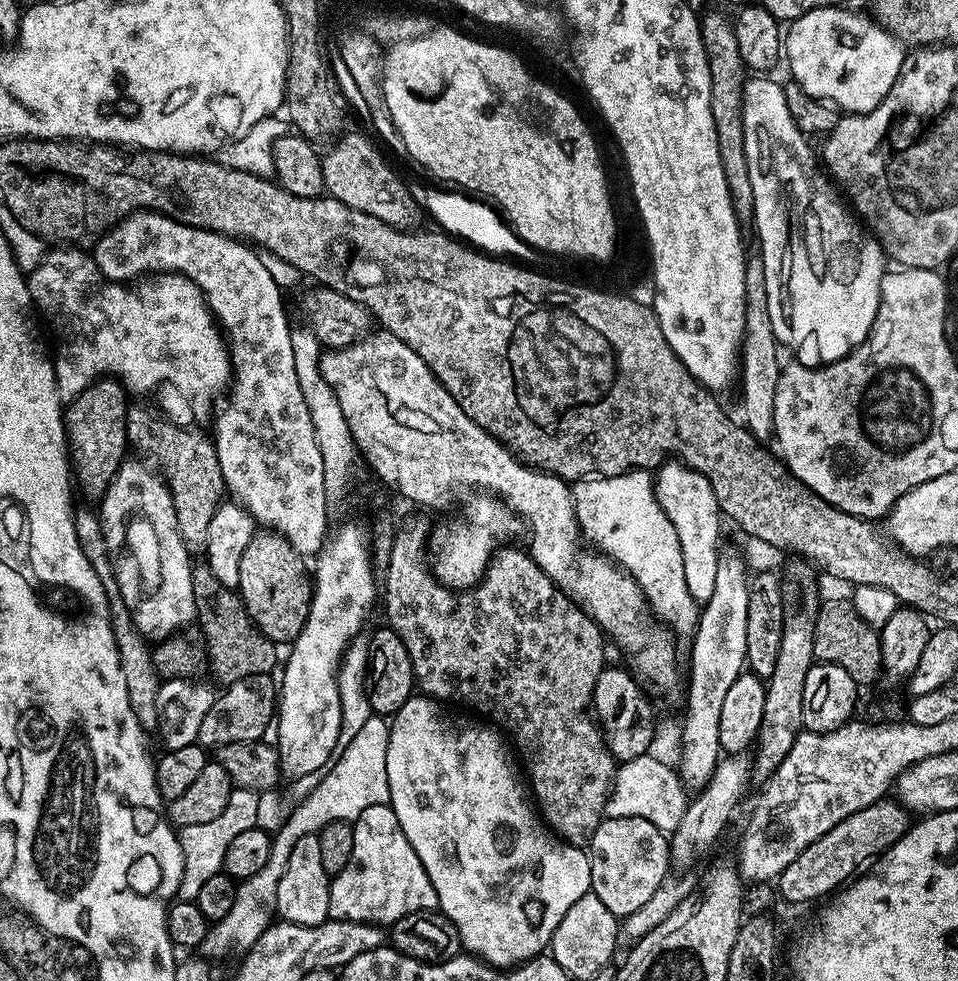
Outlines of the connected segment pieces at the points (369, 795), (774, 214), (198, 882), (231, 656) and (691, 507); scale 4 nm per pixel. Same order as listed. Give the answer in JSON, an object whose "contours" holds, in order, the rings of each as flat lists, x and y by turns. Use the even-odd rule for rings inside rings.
{"contours":[[[374,714,366,718,365,724,358,729,358,734,354,734,350,746,339,752,327,771,320,776,318,786,314,786,314,790,310,790,304,801,293,808,290,818,272,836,270,858,266,861,266,866,262,866,258,874,237,883,234,907,230,909,230,914,209,927,206,938,199,946,199,951,205,957,216,961,230,955,235,948,247,950,268,929,272,920,270,914,276,909,278,882,282,882,282,874,286,871,286,862,290,862,290,850,294,850,294,842,317,835,323,828,330,826,330,822,354,822,362,814,362,810,369,806,389,803,390,786,386,778,389,727,389,721,385,717]],[[756,74,744,81,742,134,746,140,746,166,750,166,750,186,754,186,752,220,754,225,756,224,756,236,760,239,758,255,762,258,764,273,766,274,766,302,770,306,770,326,774,326,777,341,783,347,785,344,790,351,796,352,796,356,794,356,795,363,807,368,822,368,825,364,838,362,848,353,854,352,858,345,868,337,874,318,878,314,880,287,886,271,886,257,884,249,880,246,880,241,871,232,867,231,865,225,853,215,849,205,842,199,841,193,834,187,833,181,818,167,818,156,811,145,808,144,808,137,798,130,794,118,790,118,790,109,786,106,784,84,781,81,768,79,772,78,765,78,763,75]],[[233,787,230,802,226,802,226,810,222,810,222,814,218,814,218,818,214,818,210,822,202,822,202,826,186,826,179,829,178,835,184,855,179,899,195,902,198,898,198,890,202,890,204,883,209,878,214,878,214,874,222,871,226,850,230,850,230,842,234,842,234,838,238,838,238,834,256,827,259,797,260,793,251,792,249,788]],[[200,562,193,567,192,585,194,586,194,606,198,613,199,635,204,647,208,649,207,667,227,686,242,678,254,674,269,674,276,664,278,646,250,618,240,600,239,591,222,586,210,570,207,562]],[[665,462,655,469,654,491,666,518,678,534,682,546,682,570,686,573,686,590,702,606,714,594,714,581,718,575,720,548,720,503,706,478,682,462]]]}

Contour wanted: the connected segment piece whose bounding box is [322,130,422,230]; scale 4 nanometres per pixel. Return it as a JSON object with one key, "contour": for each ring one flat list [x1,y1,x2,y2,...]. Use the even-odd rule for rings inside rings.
{"contour":[[345,131,333,144,336,145,328,153,325,151,322,156,322,178,324,179,324,192,327,195,354,210,362,210,362,214,370,214,386,222,391,228,412,230,419,225,416,223,419,222,420,216,422,217,422,209,411,197,408,184,400,181,399,174,388,165,387,158,362,133]]}

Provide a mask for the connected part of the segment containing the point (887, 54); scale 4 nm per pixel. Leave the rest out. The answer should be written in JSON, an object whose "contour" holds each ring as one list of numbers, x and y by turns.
{"contour":[[815,8,798,19,791,21,782,48,786,53,786,64,792,71,791,79,819,100,827,100,848,114,869,112,882,102,882,98,894,86,898,74,902,70,902,62,906,55,905,45,891,36,882,25,876,23,871,15,863,16,860,12,851,12,848,8]]}

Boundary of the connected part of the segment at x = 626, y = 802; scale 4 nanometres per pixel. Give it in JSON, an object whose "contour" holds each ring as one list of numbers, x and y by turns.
{"contour":[[655,754,639,756,633,760,623,761,616,769,616,778,612,781,612,793,604,807,605,817,614,818,646,818,646,822,654,822,660,831,671,834,682,821,690,801,684,783,680,781,677,769,663,764]]}

